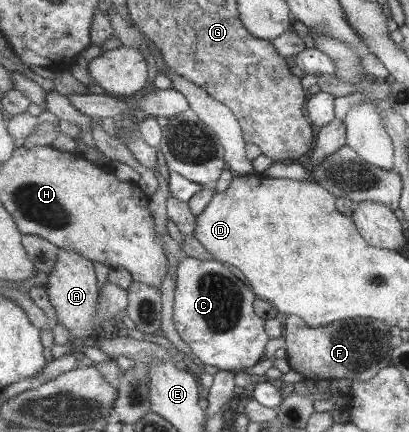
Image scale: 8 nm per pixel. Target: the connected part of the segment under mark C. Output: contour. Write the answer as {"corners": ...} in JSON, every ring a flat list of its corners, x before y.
{"corners":[[185,256,177,272,173,323,181,339,204,364,231,372,234,369,250,369,261,362,266,345,271,339,266,331,266,319,256,313,257,299,258,295,254,290,238,279,226,265,222,265,222,261,200,260]]}

